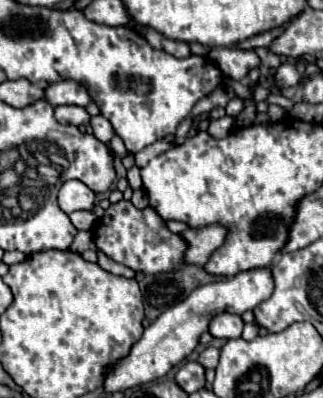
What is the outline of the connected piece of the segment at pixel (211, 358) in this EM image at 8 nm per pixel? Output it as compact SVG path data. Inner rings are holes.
M207 347L201 355L199 355L199 363L205 367L205 369L215 369L217 363L219 363L219 357L221 357L221 351L215 349L215 347Z

